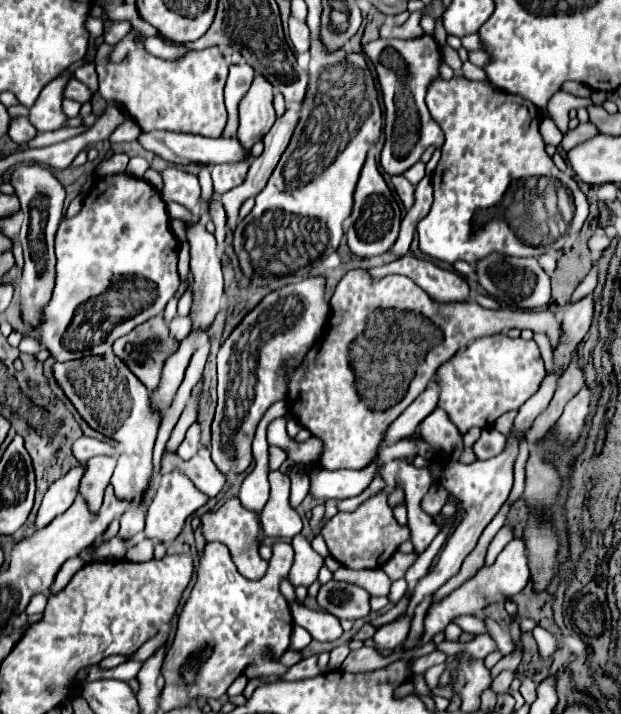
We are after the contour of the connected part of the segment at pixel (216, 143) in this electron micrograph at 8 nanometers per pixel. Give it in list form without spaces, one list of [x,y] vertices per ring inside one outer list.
[[[142,132],[138,142],[154,152],[156,156],[174,162],[174,164],[200,164],[200,166],[210,166],[210,164],[224,164],[224,162],[242,162],[250,158],[250,152],[240,144],[236,136],[232,138],[204,138],[196,134],[180,134],[180,132]]]

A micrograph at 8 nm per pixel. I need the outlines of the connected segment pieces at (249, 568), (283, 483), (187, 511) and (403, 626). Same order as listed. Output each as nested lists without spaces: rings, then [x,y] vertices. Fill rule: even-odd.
[[[230,498],[218,512],[208,512],[202,516],[202,524],[204,524],[204,538],[208,542],[218,540],[222,544],[228,546],[228,550],[232,552],[232,558],[238,566],[238,572],[242,572],[246,578],[250,580],[260,580],[264,576],[264,572],[268,570],[268,562],[262,560],[262,556],[258,554],[258,514],[252,510],[246,510],[238,498]]]
[[[276,470],[269,472],[268,480],[270,495],[260,514],[264,534],[272,538],[290,540],[302,530],[302,520],[289,504],[290,478]]]
[[[176,468],[176,470],[172,470],[172,472],[162,474],[162,476],[160,476],[158,490],[156,490],[156,496],[154,496],[154,500],[152,500],[150,506],[148,506],[146,528],[144,528],[146,538],[160,540],[160,542],[168,544],[170,540],[174,540],[174,538],[180,534],[180,530],[182,530],[186,518],[192,516],[198,508],[202,508],[208,500],[210,500],[210,498],[208,498],[204,492],[200,492],[200,490],[192,484],[192,480],[190,480],[182,470]]]
[[[404,612],[394,622],[378,628],[374,634],[374,642],[382,648],[388,648],[388,650],[398,648],[406,640],[406,636],[410,632],[410,624],[412,624],[412,614]]]

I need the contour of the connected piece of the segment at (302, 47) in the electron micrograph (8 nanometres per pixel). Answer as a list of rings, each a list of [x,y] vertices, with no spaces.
[[[290,16],[288,20],[288,28],[290,28],[290,40],[294,44],[294,50],[300,52],[308,52],[308,44],[310,44],[310,30],[306,26],[306,22]]]

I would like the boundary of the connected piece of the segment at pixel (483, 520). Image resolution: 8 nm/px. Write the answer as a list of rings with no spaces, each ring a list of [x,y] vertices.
[[[508,438],[508,446],[502,454],[490,458],[490,460],[476,460],[472,464],[462,464],[462,462],[450,462],[444,468],[444,474],[440,478],[440,484],[452,492],[462,504],[464,504],[464,516],[460,520],[460,524],[454,526],[454,530],[450,532],[436,566],[416,584],[414,594],[410,598],[410,608],[414,608],[416,604],[422,602],[424,596],[434,594],[448,578],[452,578],[454,574],[458,574],[464,558],[474,550],[482,530],[488,526],[488,522],[496,516],[496,512],[500,510],[500,506],[506,502],[510,490],[512,490],[512,480],[514,480],[514,460],[518,456],[518,440],[516,438]]]

